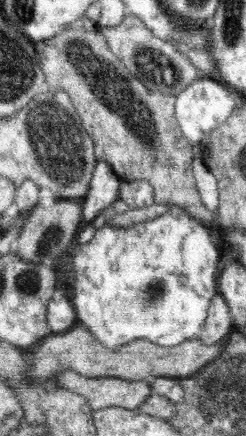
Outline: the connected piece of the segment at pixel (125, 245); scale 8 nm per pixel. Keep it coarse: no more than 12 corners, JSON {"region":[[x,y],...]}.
{"region":[[184,208],[74,254],[78,323],[108,349],[199,334],[220,253]]}

